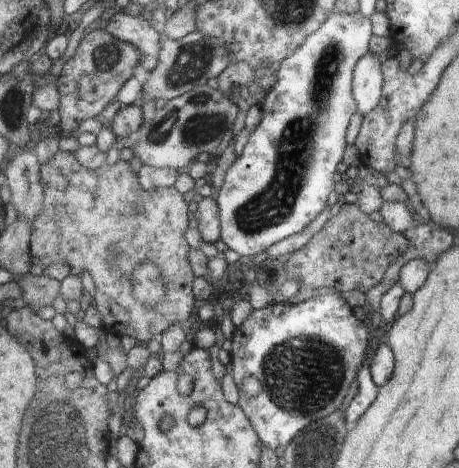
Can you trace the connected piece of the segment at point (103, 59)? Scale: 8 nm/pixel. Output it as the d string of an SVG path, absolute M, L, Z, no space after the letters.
M98 27L87 30L74 56L64 64L64 68L62 68L62 72L56 83L57 90L59 91L59 106L57 109L60 113L59 126L62 127L62 130L65 133L72 133L79 128L84 120L98 116L100 112L114 100L114 96L118 94L120 86L122 86L130 76L133 76L132 68L137 66L139 61L139 51L130 44L116 39L107 31Z

